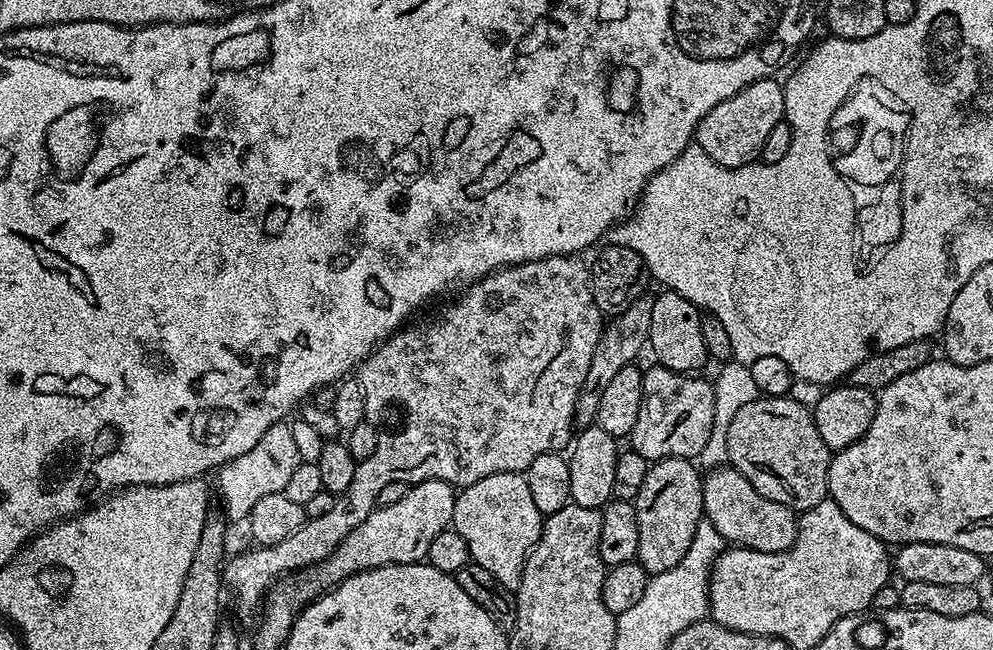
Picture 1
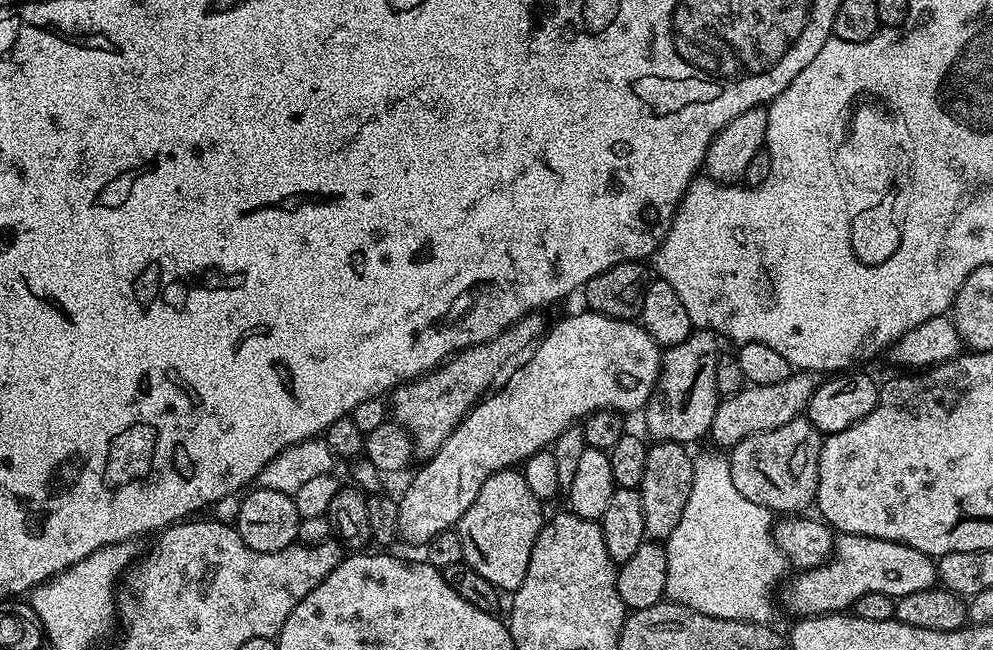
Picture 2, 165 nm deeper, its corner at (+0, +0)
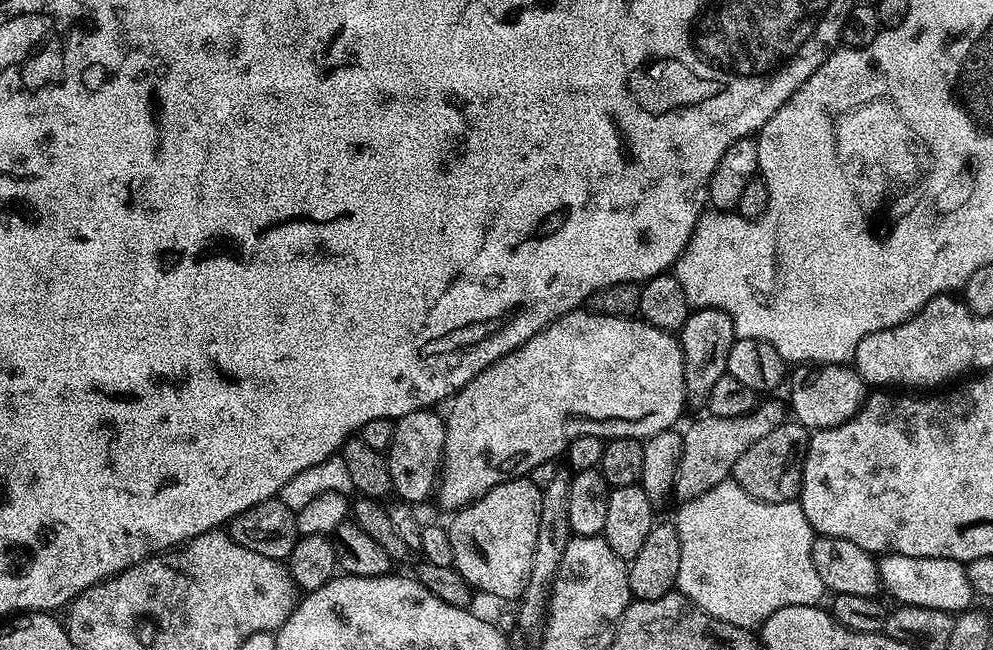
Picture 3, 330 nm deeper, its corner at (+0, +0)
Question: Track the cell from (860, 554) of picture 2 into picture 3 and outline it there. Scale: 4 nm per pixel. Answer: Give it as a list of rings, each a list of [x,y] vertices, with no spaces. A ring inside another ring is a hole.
[[[893,552],[881,555],[880,583],[896,599],[897,605],[930,606],[930,610],[946,610],[953,614],[973,607],[974,593],[970,586],[968,569],[961,561],[950,558],[914,558]]]

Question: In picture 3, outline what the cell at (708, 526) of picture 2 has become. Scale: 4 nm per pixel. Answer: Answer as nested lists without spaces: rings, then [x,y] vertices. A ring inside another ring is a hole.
[[[729,478],[693,500],[683,501],[679,507],[674,523],[682,542],[682,558],[678,561],[676,588],[699,608],[706,610],[706,614],[752,630],[770,618],[774,610],[782,610],[786,606],[819,605],[820,599],[826,596],[822,578],[818,578],[818,570],[814,570],[814,533],[796,500],[767,504],[746,494],[746,490]]]

